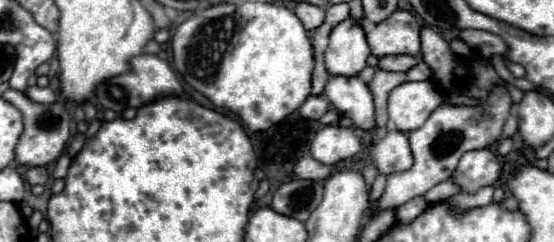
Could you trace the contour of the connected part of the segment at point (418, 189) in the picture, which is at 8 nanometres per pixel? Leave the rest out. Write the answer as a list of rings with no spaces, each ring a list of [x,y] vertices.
[[[494,87],[484,105],[476,105],[476,107],[458,107],[458,105],[448,105],[448,103],[440,105],[426,119],[426,123],[420,129],[414,129],[408,133],[410,149],[414,155],[412,169],[408,169],[404,173],[390,173],[386,177],[386,191],[380,197],[378,205],[374,205],[368,211],[368,215],[400,207],[406,201],[410,201],[412,197],[424,195],[436,183],[448,179],[454,173],[460,157],[466,151],[484,149],[484,147],[490,147],[492,143],[496,143],[500,137],[502,125],[504,125],[506,117],[510,115],[510,107],[512,107],[512,99],[504,87]]]

